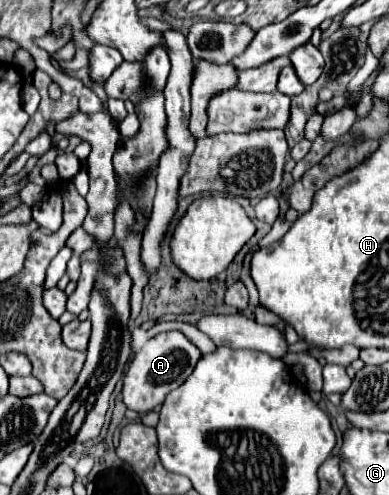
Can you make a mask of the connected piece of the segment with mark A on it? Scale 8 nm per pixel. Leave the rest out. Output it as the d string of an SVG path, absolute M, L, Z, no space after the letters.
M169 330L153 336L139 354L133 356L127 376L123 380L123 402L127 408L141 414L155 410L163 404L165 396L181 386L193 372L195 364L201 358L201 350L179 330Z

